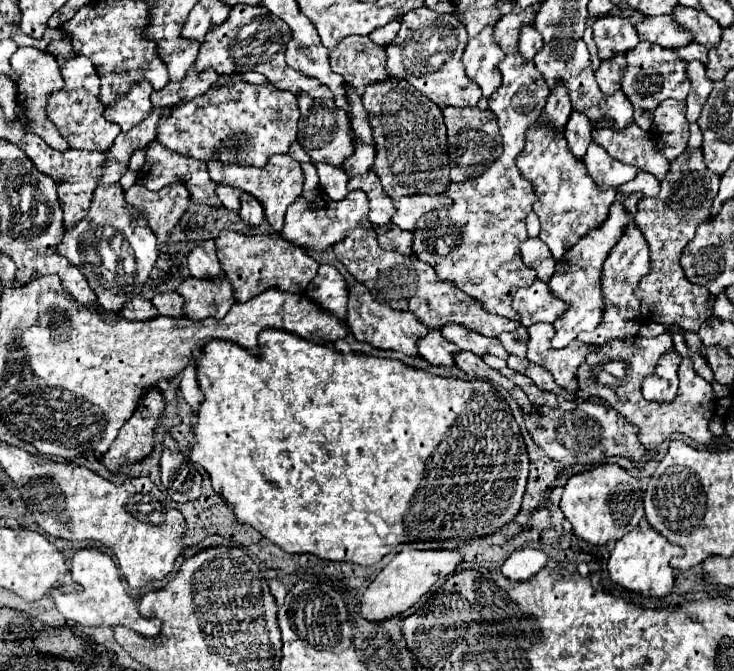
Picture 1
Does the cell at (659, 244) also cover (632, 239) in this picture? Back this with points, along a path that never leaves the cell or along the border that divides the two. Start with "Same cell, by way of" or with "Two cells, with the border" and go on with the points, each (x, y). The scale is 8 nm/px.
Two cells, with the border (632, 221), (642, 232), (649, 247), (650, 272), (645, 277), (642, 277), (640, 284), (635, 290), (636, 297), (640, 299), (640, 311), (643, 322)

